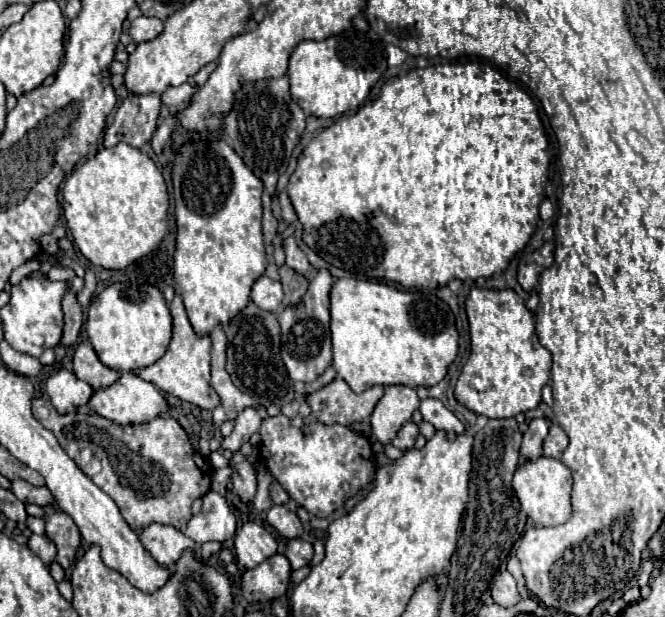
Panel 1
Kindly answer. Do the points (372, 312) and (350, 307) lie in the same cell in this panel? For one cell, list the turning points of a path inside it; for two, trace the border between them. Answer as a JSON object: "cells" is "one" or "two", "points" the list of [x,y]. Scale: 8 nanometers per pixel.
{"cells":"one","points":[[361,312]]}

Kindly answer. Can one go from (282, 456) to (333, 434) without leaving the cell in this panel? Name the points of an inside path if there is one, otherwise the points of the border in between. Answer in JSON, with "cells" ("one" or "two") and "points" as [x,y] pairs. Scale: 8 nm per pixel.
{"cells":"one","points":[[280,454],[282,446],[302,454],[311,449],[316,437]]}

